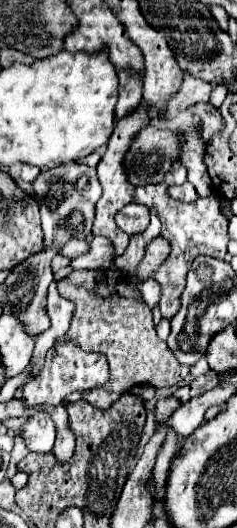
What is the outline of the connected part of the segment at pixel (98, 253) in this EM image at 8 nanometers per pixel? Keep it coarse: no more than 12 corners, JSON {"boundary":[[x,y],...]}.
{"boundary":[[93,236],[89,250],[71,258],[73,270],[99,268],[111,258],[107,238]]}

